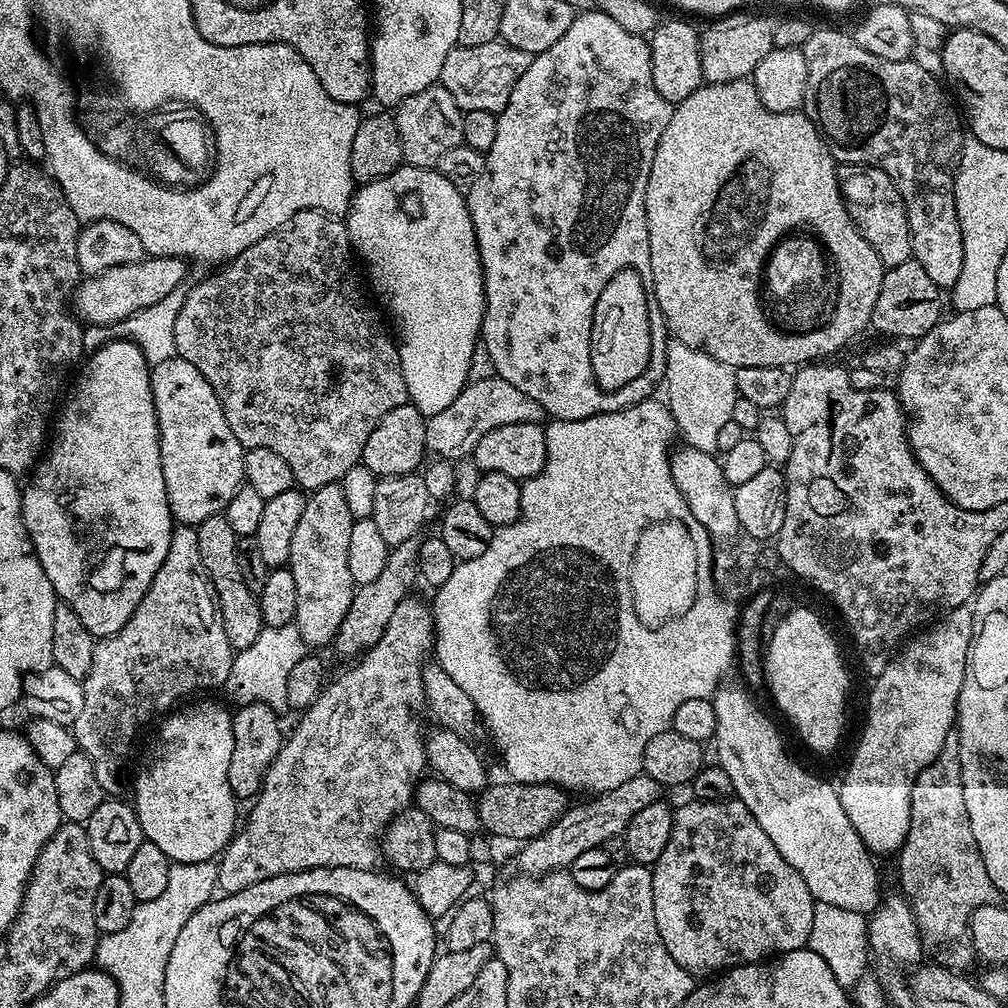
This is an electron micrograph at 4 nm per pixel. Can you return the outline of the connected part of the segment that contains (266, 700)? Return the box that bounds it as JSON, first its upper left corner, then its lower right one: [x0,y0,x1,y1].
[222,623,306,714]

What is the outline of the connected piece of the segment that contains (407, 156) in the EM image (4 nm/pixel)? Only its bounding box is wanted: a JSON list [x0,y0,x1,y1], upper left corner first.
[394,82,464,168]

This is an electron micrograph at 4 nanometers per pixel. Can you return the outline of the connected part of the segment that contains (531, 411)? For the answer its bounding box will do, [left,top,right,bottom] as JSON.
[426,375,546,462]

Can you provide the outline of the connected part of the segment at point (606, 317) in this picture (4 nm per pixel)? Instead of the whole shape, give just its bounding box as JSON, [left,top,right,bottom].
[592,272,670,398]

